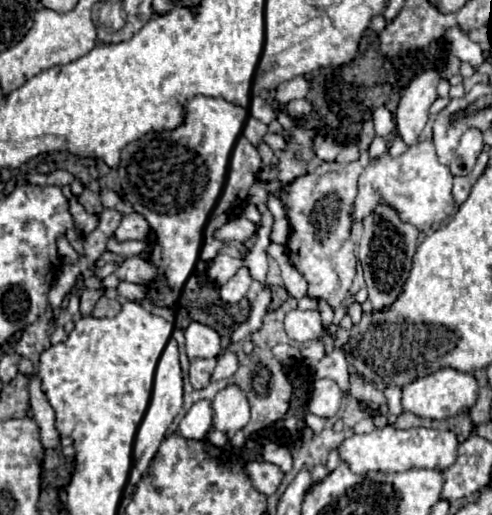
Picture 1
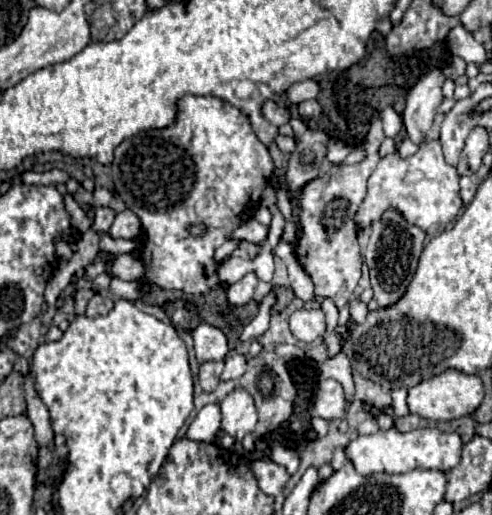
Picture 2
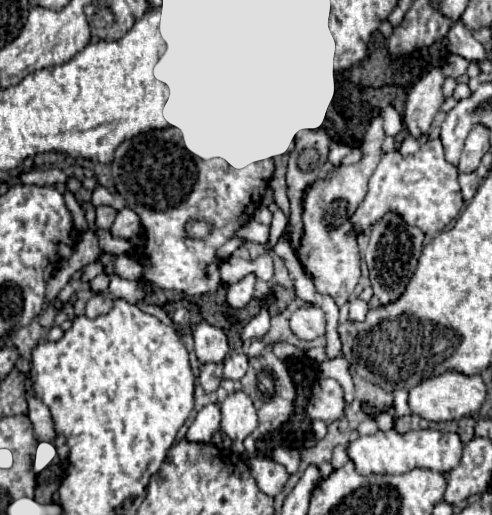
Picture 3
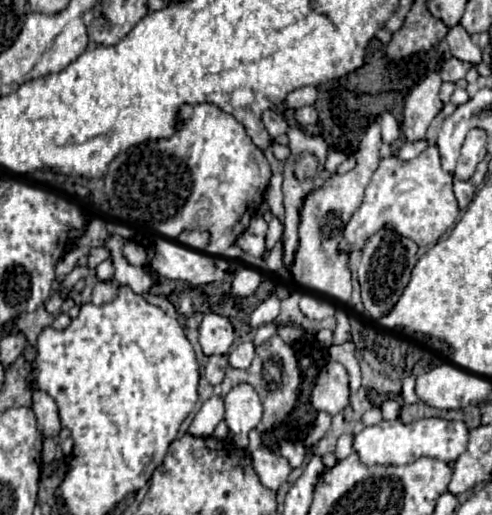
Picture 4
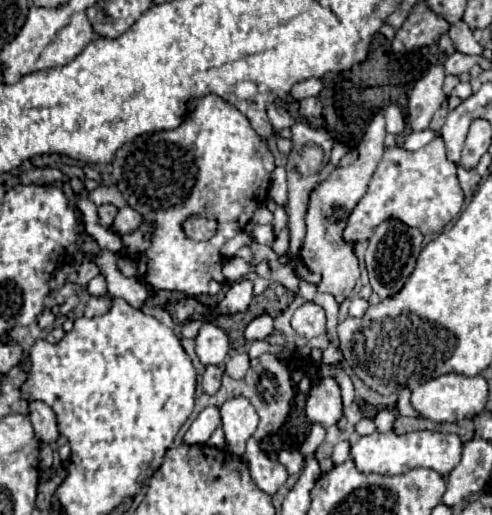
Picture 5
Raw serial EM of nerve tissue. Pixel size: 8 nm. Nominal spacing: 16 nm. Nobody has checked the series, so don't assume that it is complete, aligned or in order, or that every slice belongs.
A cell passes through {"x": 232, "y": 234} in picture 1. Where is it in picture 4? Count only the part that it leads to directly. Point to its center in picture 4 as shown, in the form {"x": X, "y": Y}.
{"x": 251, "y": 245}

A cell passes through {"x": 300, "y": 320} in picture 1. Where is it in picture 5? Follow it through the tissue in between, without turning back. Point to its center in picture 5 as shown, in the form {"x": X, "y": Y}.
{"x": 309, "y": 322}

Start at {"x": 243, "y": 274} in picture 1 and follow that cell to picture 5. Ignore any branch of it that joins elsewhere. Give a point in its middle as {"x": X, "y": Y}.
{"x": 239, "y": 296}

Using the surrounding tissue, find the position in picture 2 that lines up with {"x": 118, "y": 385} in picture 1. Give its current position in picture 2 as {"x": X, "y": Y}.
{"x": 109, "y": 383}

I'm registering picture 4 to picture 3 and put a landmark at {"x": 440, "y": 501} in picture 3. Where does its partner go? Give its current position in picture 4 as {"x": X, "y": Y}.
{"x": 445, "y": 491}

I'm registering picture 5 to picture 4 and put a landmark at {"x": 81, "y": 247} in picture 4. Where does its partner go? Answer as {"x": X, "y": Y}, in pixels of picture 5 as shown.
{"x": 73, "y": 264}

